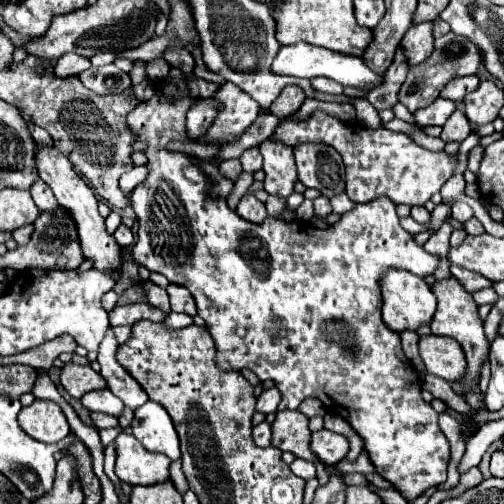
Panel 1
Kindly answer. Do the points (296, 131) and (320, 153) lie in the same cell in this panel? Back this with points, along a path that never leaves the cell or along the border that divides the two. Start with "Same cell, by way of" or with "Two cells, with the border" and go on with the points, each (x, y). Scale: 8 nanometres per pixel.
Two cells, with the border (293, 149), (305, 143), (327, 144), (329, 147), (334, 148), (344, 161), (347, 176), (345, 193)

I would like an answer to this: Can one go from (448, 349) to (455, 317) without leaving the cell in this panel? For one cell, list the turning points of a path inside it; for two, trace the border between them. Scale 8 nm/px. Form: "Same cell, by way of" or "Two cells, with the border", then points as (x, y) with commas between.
Two cells, with the border (432, 334), (452, 337), (460, 343), (466, 355), (467, 372), (459, 381)

